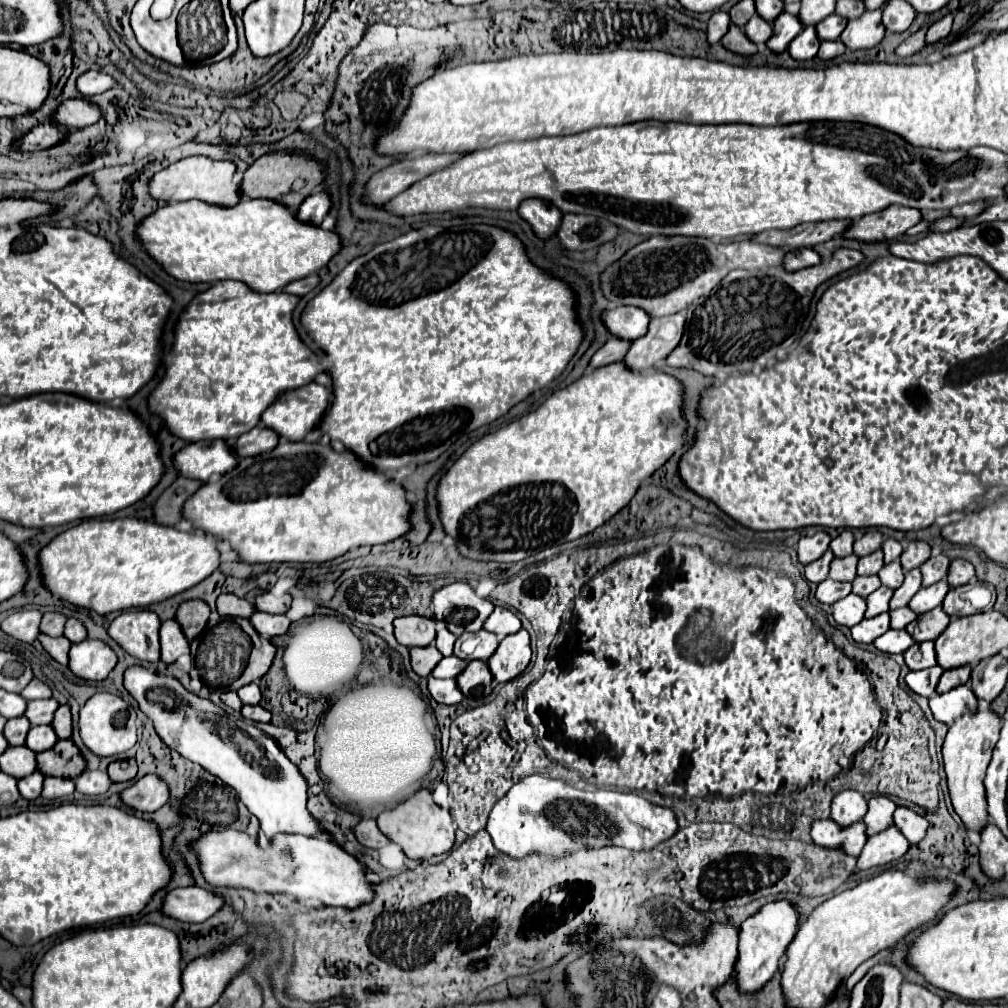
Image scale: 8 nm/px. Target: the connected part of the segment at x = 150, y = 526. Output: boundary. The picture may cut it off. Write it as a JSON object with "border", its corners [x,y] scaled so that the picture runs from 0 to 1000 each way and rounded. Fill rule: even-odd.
{"border":[[[115,514],[115,516],[83,516],[77,522],[58,530],[40,548],[42,571],[48,585],[62,595],[75,601],[91,603],[97,609],[107,609],[125,603],[145,603],[155,597],[163,597],[210,571],[218,563],[218,548],[212,532],[192,526],[179,528],[173,522],[163,522],[153,516]]]}

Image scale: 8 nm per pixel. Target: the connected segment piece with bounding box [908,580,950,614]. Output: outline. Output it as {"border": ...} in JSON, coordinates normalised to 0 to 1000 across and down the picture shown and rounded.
{"border":[[[938,575],[927,579],[927,581],[921,581],[921,583],[913,583],[913,585],[909,587],[909,591],[905,591],[905,595],[903,595],[901,601],[903,601],[909,609],[923,607],[925,603],[929,603],[929,601],[935,599],[935,595],[937,595],[937,591],[940,589],[940,585],[942,585],[942,581],[940,581]]]}

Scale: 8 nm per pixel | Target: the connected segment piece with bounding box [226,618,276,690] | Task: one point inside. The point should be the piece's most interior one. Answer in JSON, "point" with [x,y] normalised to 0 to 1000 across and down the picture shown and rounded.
{"point":[260,649]}

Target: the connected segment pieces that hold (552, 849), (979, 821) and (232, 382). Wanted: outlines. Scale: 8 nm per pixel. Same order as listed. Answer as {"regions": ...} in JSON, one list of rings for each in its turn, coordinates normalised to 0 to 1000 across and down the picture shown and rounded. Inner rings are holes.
{"regions":[[[[536,768],[522,770],[510,778],[506,786],[490,798],[482,819],[490,841],[512,853],[520,853],[528,847],[550,853],[577,841],[599,839],[617,839],[635,845],[667,831],[671,823],[673,817],[665,802],[651,800],[633,788],[613,784],[579,786],[560,774]]],[[[972,698],[968,708],[960,708],[950,712],[937,734],[935,750],[937,750],[937,764],[940,770],[940,784],[944,792],[944,800],[948,808],[954,812],[960,823],[972,825],[982,817],[982,810],[978,806],[978,784],[976,784],[976,770],[982,758],[982,750],[986,738],[990,736],[990,728],[994,722],[994,714],[982,704],[982,698]]],[[[236,278],[214,280],[208,288],[196,292],[175,321],[169,363],[165,365],[163,377],[149,393],[149,407],[159,411],[167,425],[185,438],[208,435],[228,438],[240,433],[240,429],[248,429],[248,425],[256,423],[260,417],[260,409],[268,405],[280,389],[300,385],[312,379],[315,371],[323,369],[323,359],[296,333],[292,323],[292,306],[296,300],[298,294],[286,290],[260,292]]]]}

